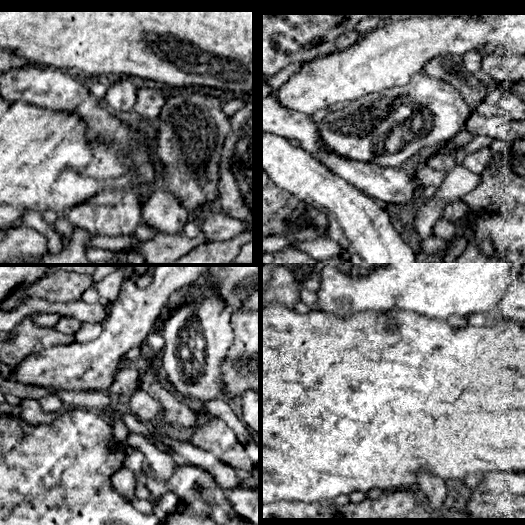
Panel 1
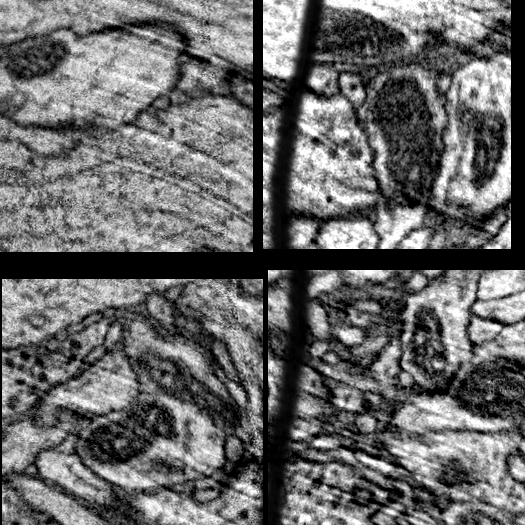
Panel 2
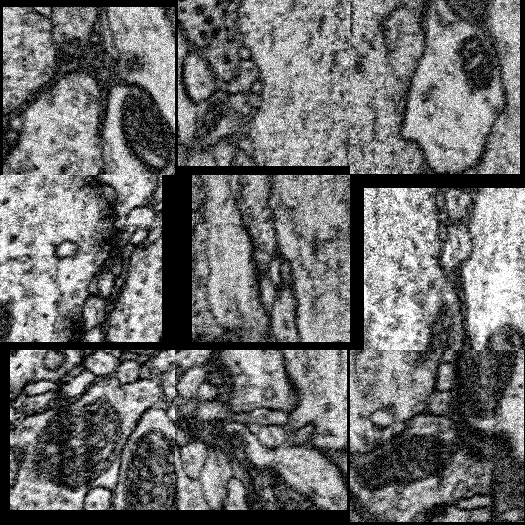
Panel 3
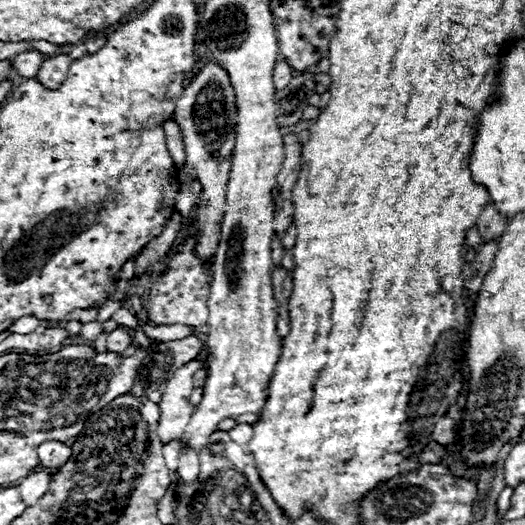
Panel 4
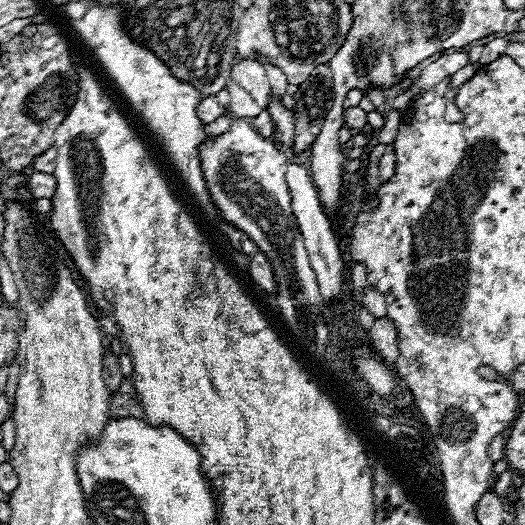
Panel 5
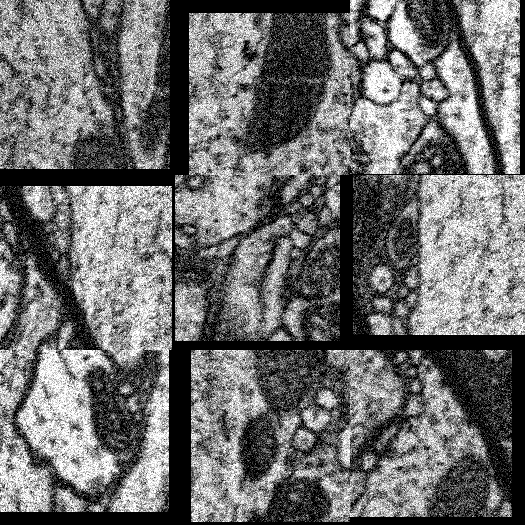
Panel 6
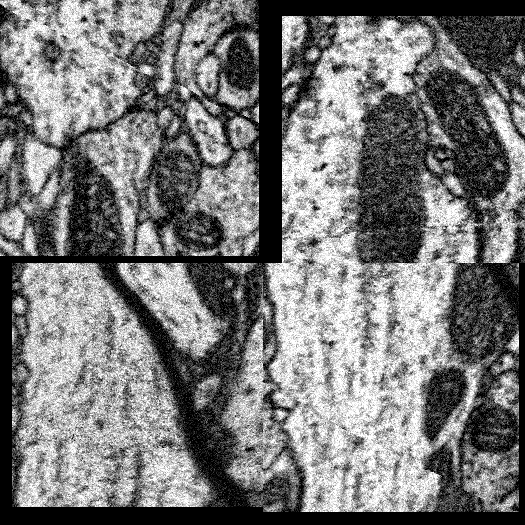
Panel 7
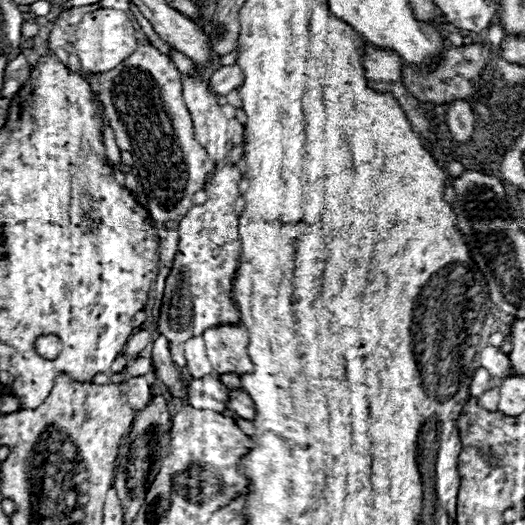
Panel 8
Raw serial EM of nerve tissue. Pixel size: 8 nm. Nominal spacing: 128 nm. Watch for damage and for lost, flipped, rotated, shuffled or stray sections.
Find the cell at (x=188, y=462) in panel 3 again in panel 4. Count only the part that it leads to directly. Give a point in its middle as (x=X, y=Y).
(x=176, y=409)

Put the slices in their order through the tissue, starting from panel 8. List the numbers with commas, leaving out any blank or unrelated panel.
8, 7, 6, 5, 4, 3, 2, 1

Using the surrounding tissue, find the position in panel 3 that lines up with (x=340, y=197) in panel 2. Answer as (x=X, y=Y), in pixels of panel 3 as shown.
(x=327, y=389)

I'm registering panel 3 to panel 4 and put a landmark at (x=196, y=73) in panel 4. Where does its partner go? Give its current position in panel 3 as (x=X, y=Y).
(x=118, y=118)

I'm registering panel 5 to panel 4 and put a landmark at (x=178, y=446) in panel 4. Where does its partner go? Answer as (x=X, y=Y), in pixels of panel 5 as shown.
(x=251, y=60)

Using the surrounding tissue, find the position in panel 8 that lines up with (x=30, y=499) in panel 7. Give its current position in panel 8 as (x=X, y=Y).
(x=258, y=291)

